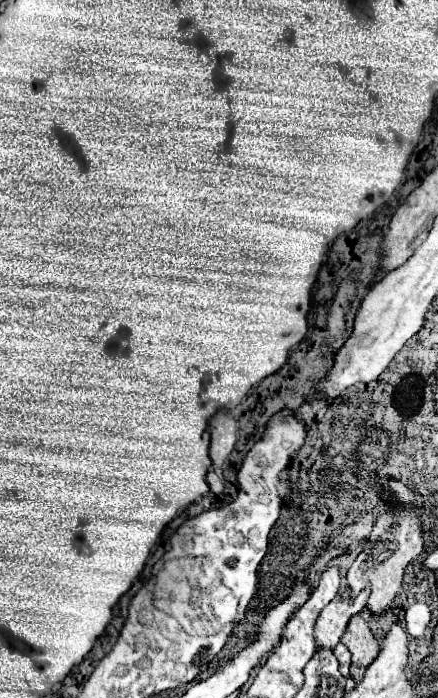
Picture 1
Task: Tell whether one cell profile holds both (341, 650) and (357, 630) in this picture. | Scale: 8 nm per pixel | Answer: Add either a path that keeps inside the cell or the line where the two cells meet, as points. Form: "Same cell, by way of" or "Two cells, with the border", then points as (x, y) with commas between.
Two cells, with the border (341, 642), (344, 643), (346, 647), (348, 647), (351, 653), (351, 665), (349, 668), (349, 675)

